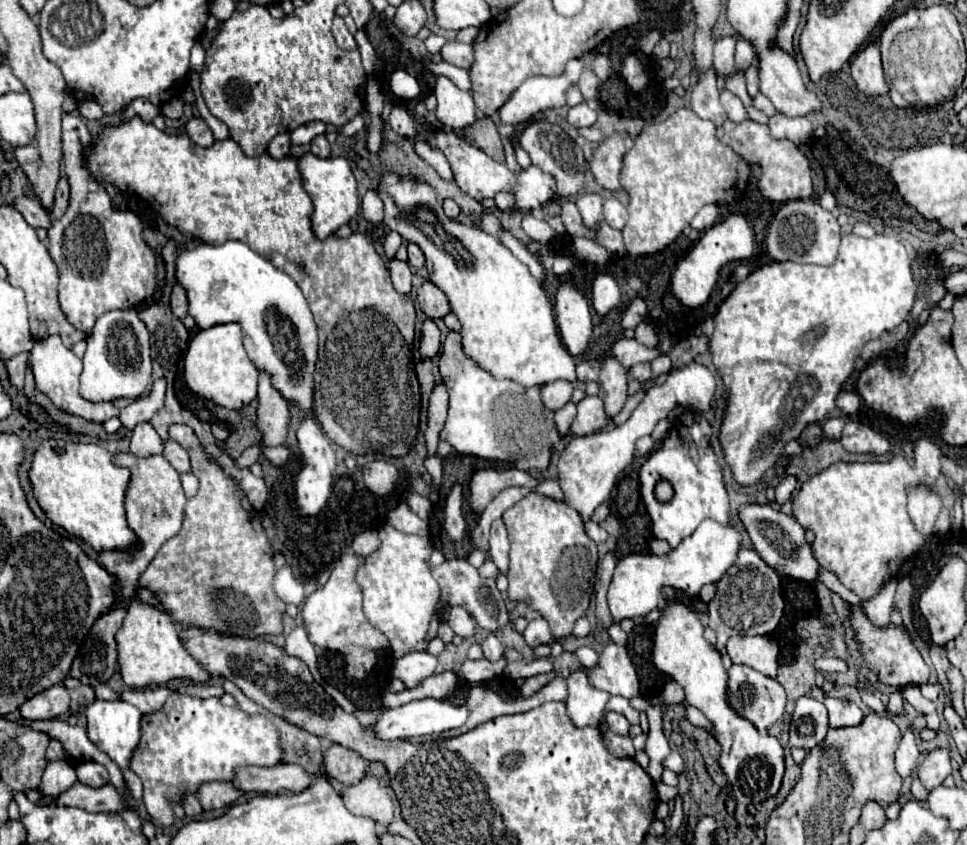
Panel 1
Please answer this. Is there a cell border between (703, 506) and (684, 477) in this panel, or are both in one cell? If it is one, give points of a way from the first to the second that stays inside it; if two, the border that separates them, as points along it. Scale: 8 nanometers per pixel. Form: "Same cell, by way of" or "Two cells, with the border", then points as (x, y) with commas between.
Same cell, by way of (701, 507)

